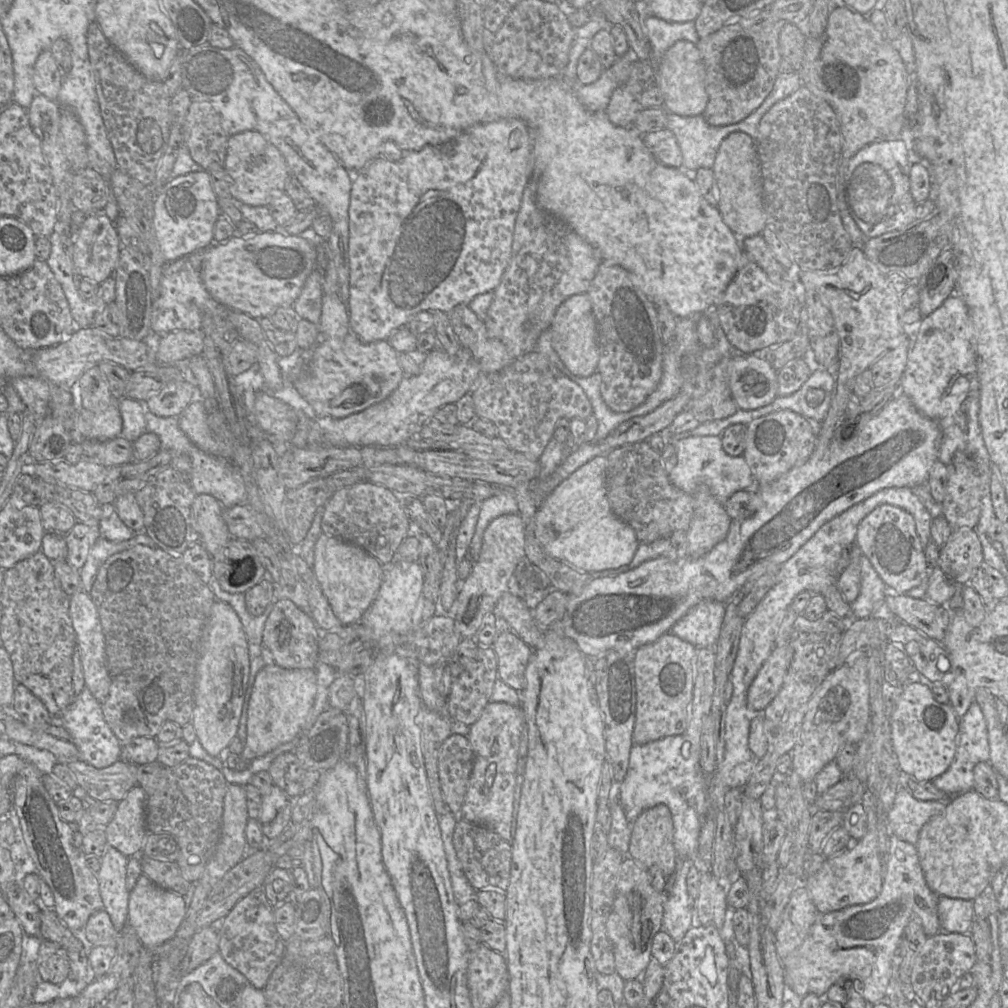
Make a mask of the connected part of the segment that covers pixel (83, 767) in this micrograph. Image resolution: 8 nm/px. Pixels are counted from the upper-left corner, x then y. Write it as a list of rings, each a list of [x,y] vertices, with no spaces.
[[[81,759],[67,762],[66,765],[73,772],[81,793],[101,802],[119,802],[137,785],[137,764],[124,760],[119,759],[102,769]]]

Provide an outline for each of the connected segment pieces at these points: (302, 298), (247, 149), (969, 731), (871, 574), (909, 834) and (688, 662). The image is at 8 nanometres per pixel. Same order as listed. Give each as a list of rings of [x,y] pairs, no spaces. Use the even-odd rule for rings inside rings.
[[[315,268],[307,277],[298,298],[293,304],[299,318],[319,324],[322,314],[323,296],[321,277]]]
[[[244,131],[228,138],[223,168],[231,179],[232,198],[250,206],[267,206],[275,195],[285,192],[290,174],[279,150],[257,131]]]
[[[973,701],[966,714],[959,719],[956,752],[952,763],[943,774],[936,777],[931,782],[935,785],[935,787],[949,795],[958,795],[960,793],[973,790],[973,769],[975,765],[983,761],[989,762],[989,760],[990,747],[987,723],[979,704]]]
[[[864,554],[860,558],[860,566],[860,592],[856,600],[850,603],[852,619],[869,618],[882,613],[886,594],[890,591]]]
[[[906,787],[897,791],[894,803],[887,813],[890,831],[900,840],[916,845],[922,827],[933,817],[944,812],[949,801],[921,801],[913,797]]]
[[[670,632],[634,652],[637,701],[633,744],[644,745],[668,736],[684,734],[693,696],[696,652],[694,645]]]

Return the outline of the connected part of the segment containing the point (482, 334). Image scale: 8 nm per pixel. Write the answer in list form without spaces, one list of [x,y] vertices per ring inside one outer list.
[[[459,304],[449,312],[454,331],[458,336],[463,348],[470,351],[478,361],[481,371],[495,372],[508,366],[514,360],[502,341],[488,336],[486,325],[468,304]]]

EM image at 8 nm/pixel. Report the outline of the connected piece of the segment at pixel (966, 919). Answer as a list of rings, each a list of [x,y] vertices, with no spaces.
[[[939,896],[937,909],[941,931],[969,934],[974,919],[973,900]]]

